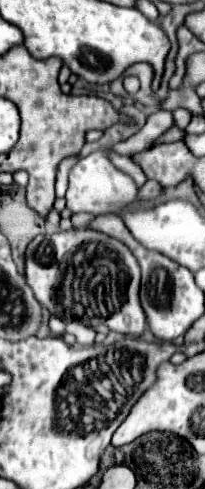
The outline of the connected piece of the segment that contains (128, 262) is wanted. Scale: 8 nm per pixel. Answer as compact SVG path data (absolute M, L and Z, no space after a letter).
M92 229L36 235L26 247L24 263L26 283L50 315L76 319L92 327L106 323L110 331L124 335L140 335L148 329L138 299L140 265L122 241Z

